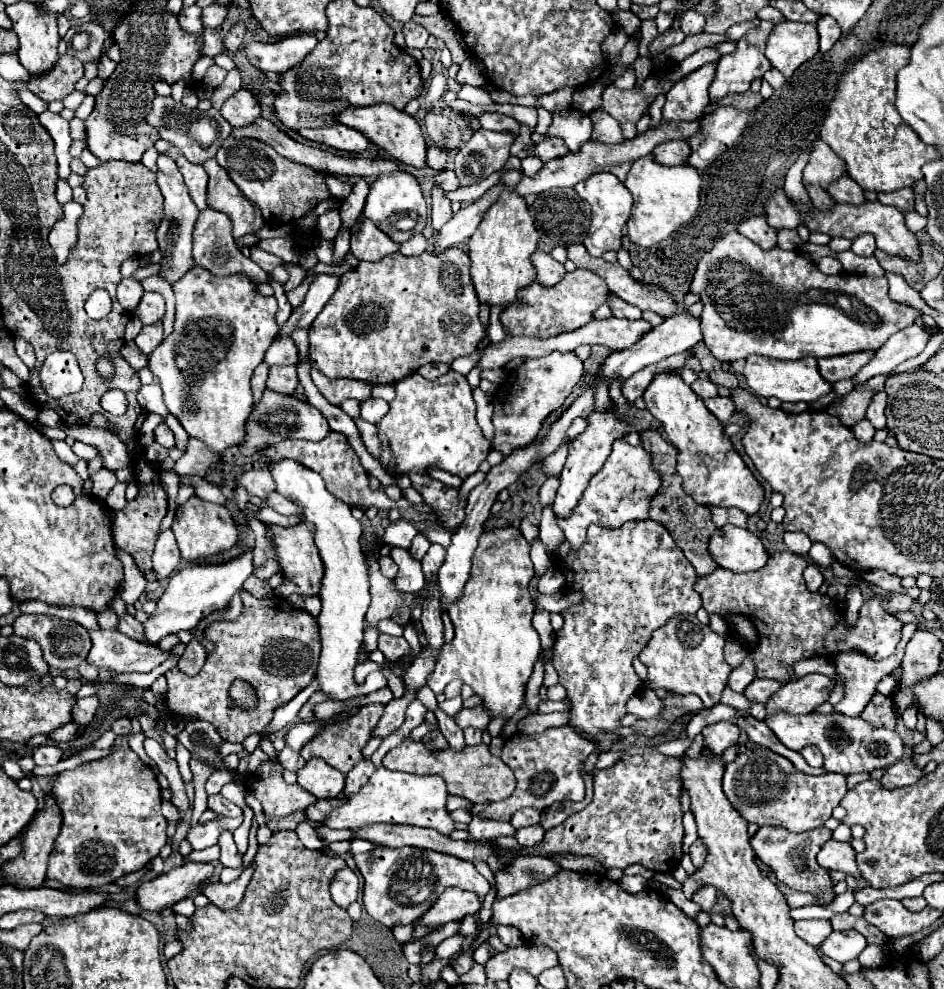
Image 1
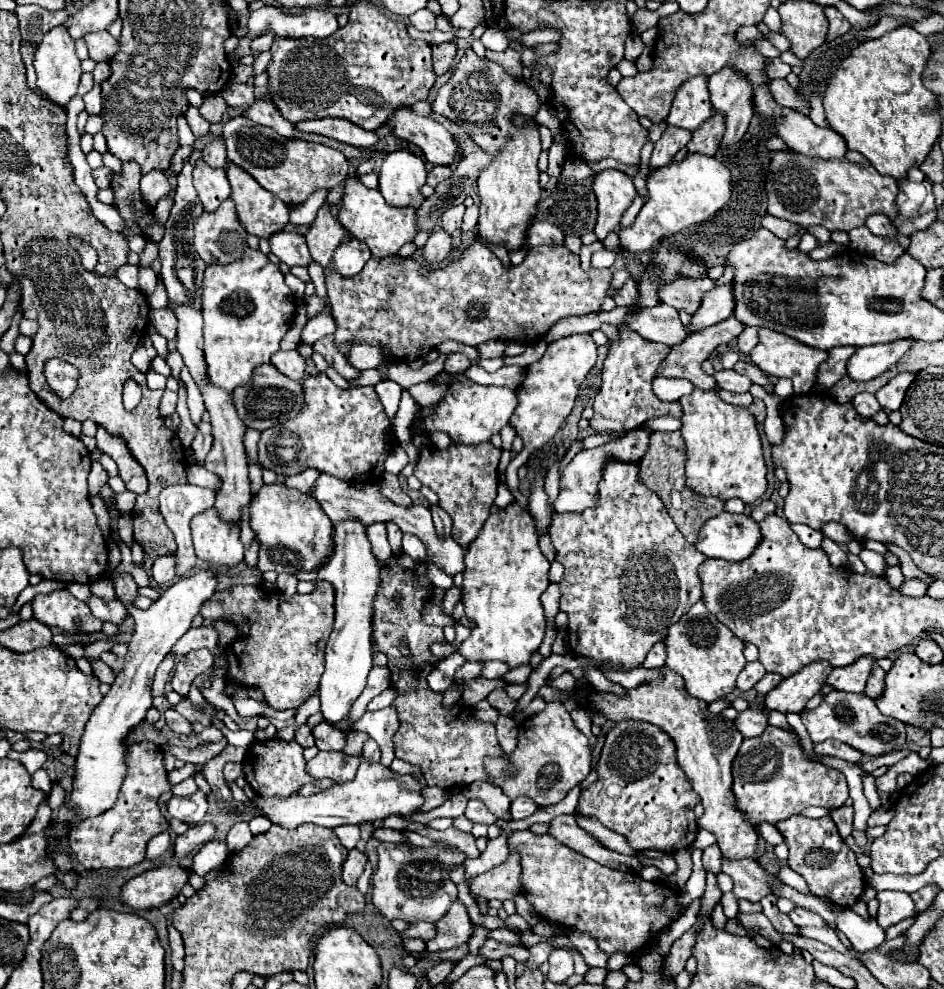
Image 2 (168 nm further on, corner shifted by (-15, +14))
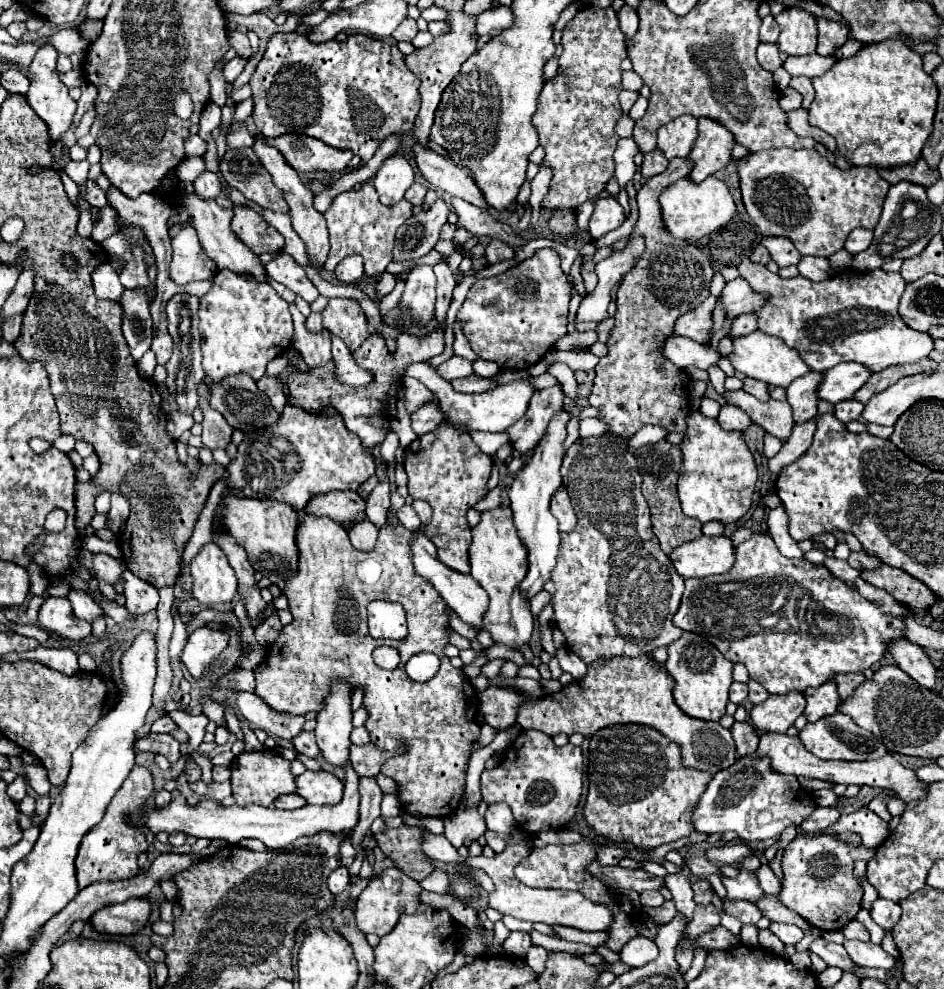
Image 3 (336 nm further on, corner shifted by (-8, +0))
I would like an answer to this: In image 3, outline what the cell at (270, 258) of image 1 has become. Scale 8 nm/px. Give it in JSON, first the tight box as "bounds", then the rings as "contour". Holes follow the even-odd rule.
{"bounds":[266,252,318,304],"contour":[[[282,252],[278,258],[274,258],[272,262],[266,264],[266,272],[268,272],[268,276],[272,280],[284,284],[294,294],[302,296],[308,304],[312,304],[318,298],[316,286],[306,278],[304,270],[294,262],[292,256],[288,256],[288,254]]]}

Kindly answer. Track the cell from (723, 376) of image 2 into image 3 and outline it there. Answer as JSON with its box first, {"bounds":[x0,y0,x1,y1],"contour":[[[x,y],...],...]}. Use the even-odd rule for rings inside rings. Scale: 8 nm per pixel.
{"bounds":[726,390,792,444],"contour":[[[744,390],[738,392],[726,392],[726,400],[738,408],[742,408],[758,426],[762,426],[768,434],[776,436],[782,444],[790,438],[792,432],[792,410],[788,408],[788,402],[758,402]]]}

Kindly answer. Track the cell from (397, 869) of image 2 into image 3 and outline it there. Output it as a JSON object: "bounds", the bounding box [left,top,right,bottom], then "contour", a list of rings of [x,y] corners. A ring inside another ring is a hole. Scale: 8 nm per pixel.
{"bounds":[356,866,420,936],"contour":[[[396,866],[386,868],[378,878],[374,878],[368,888],[360,894],[358,902],[356,902],[356,924],[364,934],[378,934],[384,936],[388,932],[392,932],[392,928],[396,926],[398,918],[400,918],[400,910],[412,910],[412,906],[418,906],[418,894],[420,894],[420,884],[412,878],[408,878],[406,874],[400,874],[400,870],[396,870]]]}

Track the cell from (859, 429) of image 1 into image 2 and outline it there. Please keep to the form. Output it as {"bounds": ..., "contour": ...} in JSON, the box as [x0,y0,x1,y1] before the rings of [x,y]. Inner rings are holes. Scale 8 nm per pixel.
{"bounds":[853,392,881,418],"contour":[[[867,392],[855,396],[853,406],[855,406],[855,410],[857,410],[861,416],[865,416],[865,418],[873,418],[873,416],[881,410],[877,398],[875,398],[873,394],[867,394]]]}

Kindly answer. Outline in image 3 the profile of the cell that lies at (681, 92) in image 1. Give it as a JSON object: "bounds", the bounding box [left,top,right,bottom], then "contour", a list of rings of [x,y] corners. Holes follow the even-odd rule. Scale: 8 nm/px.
{"bounds":[658,116,698,160],"contour":[[[680,116],[658,130],[658,148],[668,160],[686,158],[696,138],[698,120],[692,116]]]}

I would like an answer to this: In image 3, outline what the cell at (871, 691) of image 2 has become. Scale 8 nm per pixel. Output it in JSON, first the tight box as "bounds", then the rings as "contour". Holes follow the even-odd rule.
{"bounds":[832,674,866,698],"contour":[[[842,674],[842,676],[832,676],[832,680],[838,686],[838,694],[848,698],[866,678],[862,674]]]}

